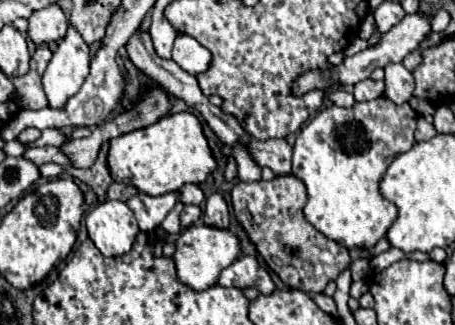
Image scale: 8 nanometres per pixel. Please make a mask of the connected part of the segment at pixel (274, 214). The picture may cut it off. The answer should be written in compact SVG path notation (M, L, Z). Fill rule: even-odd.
M275 176L269 182L237 182L231 190L231 202L237 220L247 230L257 252L287 286L313 294L323 292L327 282L335 280L351 264L347 248L335 244L305 220L303 204L307 202L307 188L297 176Z

